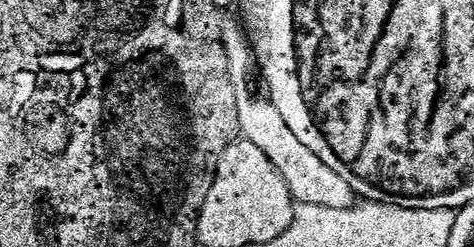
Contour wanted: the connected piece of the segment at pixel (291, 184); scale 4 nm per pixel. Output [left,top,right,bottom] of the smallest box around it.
[238,97,354,208]

